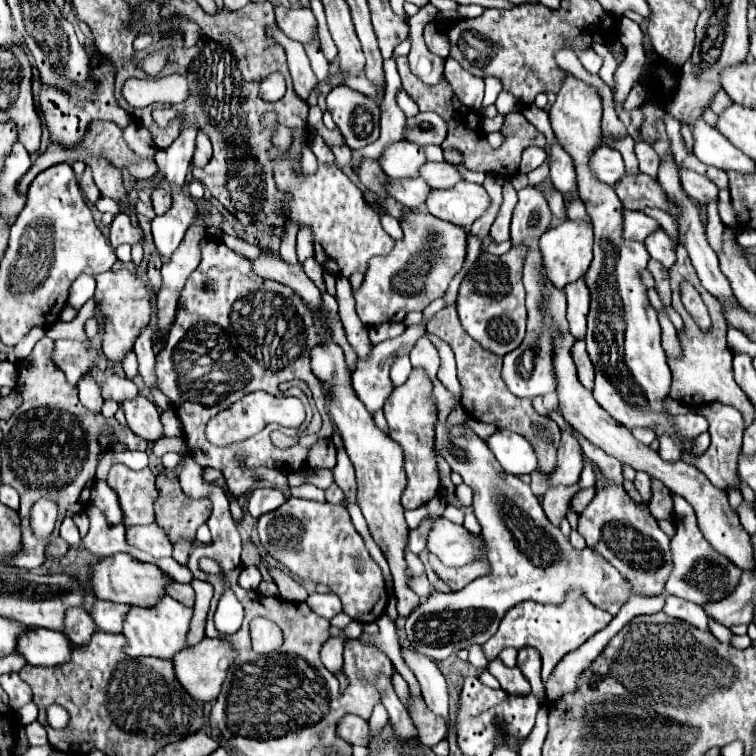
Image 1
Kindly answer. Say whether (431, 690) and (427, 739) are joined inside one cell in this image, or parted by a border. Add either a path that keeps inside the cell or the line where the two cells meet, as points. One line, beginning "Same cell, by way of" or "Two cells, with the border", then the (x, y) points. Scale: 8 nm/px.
Two cells, with the border (421, 698), (426, 702), (430, 711), (447, 720), (448, 727), (451, 729)

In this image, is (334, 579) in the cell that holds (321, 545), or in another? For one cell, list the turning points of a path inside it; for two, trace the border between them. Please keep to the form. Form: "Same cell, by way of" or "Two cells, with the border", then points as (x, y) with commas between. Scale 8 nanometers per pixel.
Same cell, by way of (323, 562)

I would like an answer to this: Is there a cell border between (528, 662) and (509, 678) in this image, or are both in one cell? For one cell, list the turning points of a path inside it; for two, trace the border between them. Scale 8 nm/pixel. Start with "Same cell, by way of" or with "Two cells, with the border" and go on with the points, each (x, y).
Two cells, with the border (517, 666), (519, 667), (519, 670), (522, 673), (524, 673), (525, 678), (528, 679), (528, 681), (530, 682), (532, 688), (531, 694)

